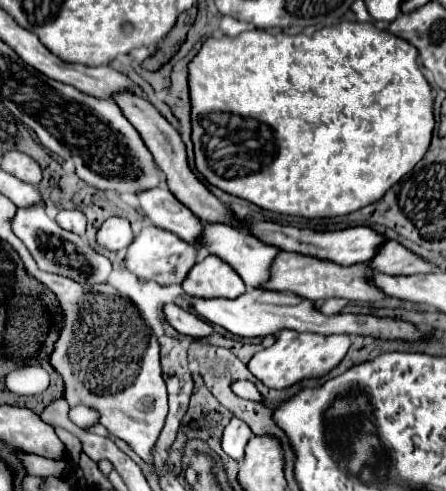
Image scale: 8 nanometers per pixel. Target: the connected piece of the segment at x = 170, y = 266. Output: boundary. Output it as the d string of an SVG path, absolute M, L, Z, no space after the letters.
M145 226L141 230L139 236L135 236L133 244L127 250L127 258L125 258L125 266L127 270L131 270L133 274L137 274L143 280L155 280L161 286L171 286L171 284L181 284L191 266L195 266L197 262L197 248L179 240L179 236L157 228L157 226Z

